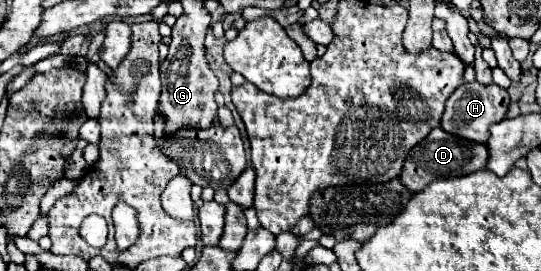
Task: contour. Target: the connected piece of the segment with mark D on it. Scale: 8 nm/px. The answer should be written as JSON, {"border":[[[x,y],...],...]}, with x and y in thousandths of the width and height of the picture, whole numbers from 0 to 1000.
{"border":[[[806,469],[795,483],[787,513],[780,513],[750,579],[747,624],[739,638],[739,661],[747,661],[747,683],[762,697],[762,712],[780,705],[791,675],[806,661],[828,661],[828,653],[854,653],[887,624],[898,624],[902,601],[902,535],[898,528],[876,528],[854,506],[843,506],[835,491],[824,491],[817,469]]]}

